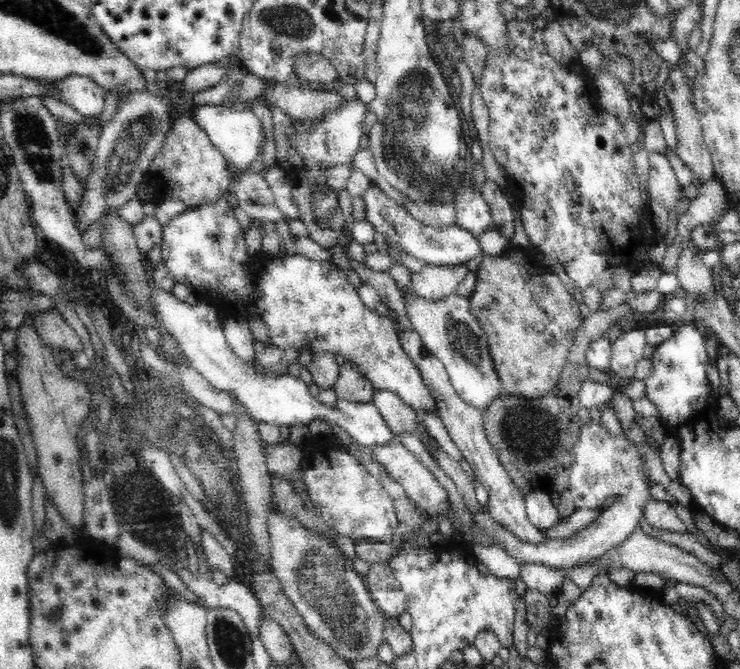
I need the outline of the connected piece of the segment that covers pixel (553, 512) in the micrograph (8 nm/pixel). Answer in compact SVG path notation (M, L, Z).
M527 490L525 495L525 511L530 522L538 530L547 532L549 528L561 520L556 509L556 497L540 490Z

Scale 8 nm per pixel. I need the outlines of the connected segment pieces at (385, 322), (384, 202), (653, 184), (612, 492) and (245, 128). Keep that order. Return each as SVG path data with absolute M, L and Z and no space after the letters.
M226 201L206 204L197 209L188 209L176 216L162 229L162 257L168 274L174 283L190 284L195 290L204 290L214 296L213 305L232 302L233 314L248 318L261 318L268 328L270 347L278 347L286 351L294 346L300 351L309 350L314 353L330 353L337 361L349 361L373 384L376 390L392 391L402 402L410 405L422 419L424 408L438 411L436 395L430 385L426 385L421 369L411 360L402 344L395 326L389 317L381 316L374 309L364 304L358 295L358 289L348 282L347 271L339 269L329 262L309 260L302 254L289 256L248 254L244 228L234 215L234 209Z
M375 184L364 192L364 202L366 202L366 218L376 228L376 234L386 234L388 244L400 248L410 256L416 256L425 265L466 265L477 256L484 256L478 238L468 230L449 225L442 228L422 225Z
M649 152L649 194L662 204L669 213L676 210L679 203L680 183L676 180L674 170L668 164L665 153Z
M592 422L590 426L584 423L579 429L578 437L571 446L571 464L569 475L570 494L573 496L575 508L588 508L594 510L602 506L610 496L616 500L612 506L608 506L601 512L596 520L586 528L580 530L569 539L546 539L543 543L526 543L520 541L516 534L510 532L508 527L498 523L490 516L487 509L480 509L472 518L475 526L485 530L487 536L501 544L506 552L517 563L540 563L550 568L571 568L584 564L592 558L600 558L610 548L620 546L634 531L639 528L644 504L650 502L648 494L648 470L646 462L640 454L640 448L628 439L625 433L622 436L608 436L608 432Z
M222 104L193 106L190 111L196 123L204 129L214 146L226 157L226 162L232 165L236 171L247 169L249 164L252 164L256 158L261 156L260 140L264 138L262 136L262 134L265 134L264 128L256 113L250 108L249 110L236 111L227 104Z

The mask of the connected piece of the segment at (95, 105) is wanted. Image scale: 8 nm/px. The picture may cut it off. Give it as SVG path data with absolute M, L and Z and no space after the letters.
M68 76L57 81L64 102L85 117L97 117L104 108L108 94L98 83L86 76Z

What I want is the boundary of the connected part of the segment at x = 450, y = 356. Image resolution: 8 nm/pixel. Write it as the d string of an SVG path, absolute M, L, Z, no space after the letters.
M408 288L402 290L401 297L413 328L418 331L427 351L444 363L447 378L462 402L483 412L496 397L505 394L504 383L494 367L484 328L470 309L470 297L452 293L444 299L428 301Z

